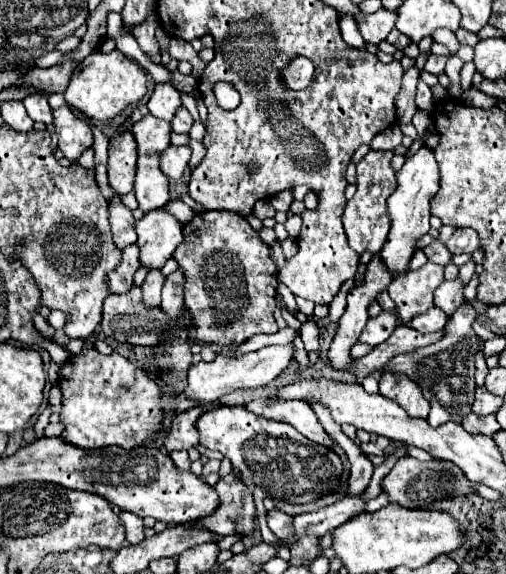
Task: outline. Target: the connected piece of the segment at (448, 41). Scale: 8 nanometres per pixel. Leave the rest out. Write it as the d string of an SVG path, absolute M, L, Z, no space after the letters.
M438 29L432 37L434 37L434 41L438 41L438 43L446 45L446 47L448 47L448 51L450 51L452 55L454 55L454 53L458 51L458 47L460 47L460 43L458 43L456 35L454 35L452 31L448 31L448 29Z

